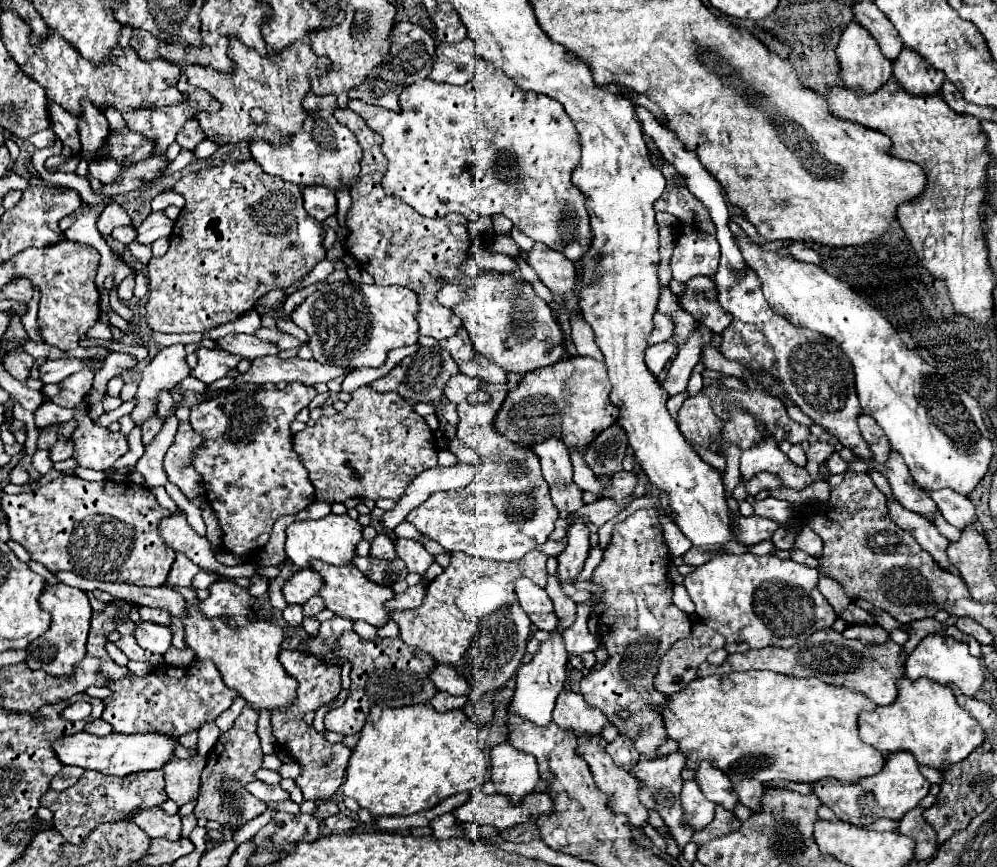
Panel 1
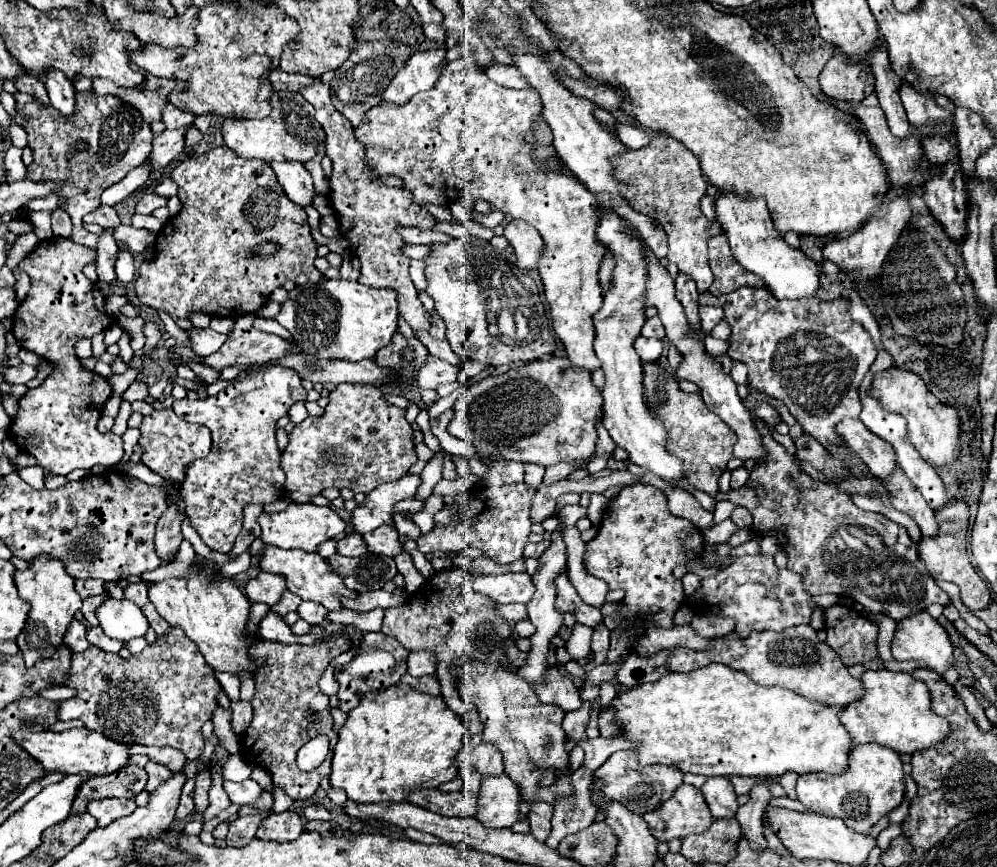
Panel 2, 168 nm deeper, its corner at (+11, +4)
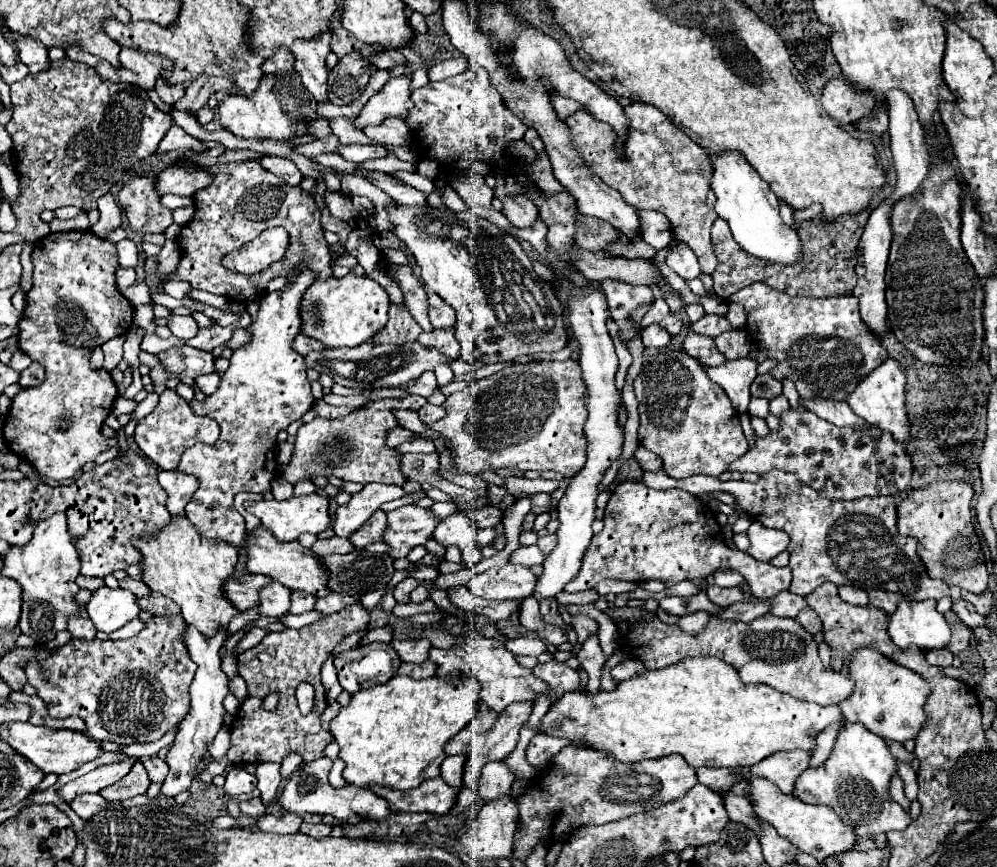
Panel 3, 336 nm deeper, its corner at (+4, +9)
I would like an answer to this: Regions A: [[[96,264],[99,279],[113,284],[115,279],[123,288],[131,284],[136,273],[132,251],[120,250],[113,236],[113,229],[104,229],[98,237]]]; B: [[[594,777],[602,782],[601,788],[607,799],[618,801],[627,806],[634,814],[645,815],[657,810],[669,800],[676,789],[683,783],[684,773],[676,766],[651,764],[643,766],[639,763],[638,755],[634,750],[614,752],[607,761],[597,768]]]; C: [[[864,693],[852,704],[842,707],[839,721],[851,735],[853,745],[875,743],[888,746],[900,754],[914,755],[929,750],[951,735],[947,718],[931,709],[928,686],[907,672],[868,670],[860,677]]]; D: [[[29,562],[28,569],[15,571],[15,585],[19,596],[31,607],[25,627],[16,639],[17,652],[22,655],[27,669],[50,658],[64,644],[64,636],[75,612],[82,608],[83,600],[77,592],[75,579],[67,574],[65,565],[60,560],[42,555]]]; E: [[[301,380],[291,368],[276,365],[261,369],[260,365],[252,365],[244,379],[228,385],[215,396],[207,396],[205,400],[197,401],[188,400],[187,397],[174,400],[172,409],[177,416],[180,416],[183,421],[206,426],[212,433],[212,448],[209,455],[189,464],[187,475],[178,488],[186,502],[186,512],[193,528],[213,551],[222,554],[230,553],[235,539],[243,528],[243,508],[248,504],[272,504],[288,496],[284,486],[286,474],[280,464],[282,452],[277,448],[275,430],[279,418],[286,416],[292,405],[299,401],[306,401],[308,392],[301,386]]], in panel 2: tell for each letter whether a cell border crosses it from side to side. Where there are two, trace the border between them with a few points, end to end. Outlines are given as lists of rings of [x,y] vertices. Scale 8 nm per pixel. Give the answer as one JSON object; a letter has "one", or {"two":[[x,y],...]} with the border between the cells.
{"A":{"two":[[120,250],[114,263],[116,278]]},"B":"one","C":"one","D":"one","E":"one"}

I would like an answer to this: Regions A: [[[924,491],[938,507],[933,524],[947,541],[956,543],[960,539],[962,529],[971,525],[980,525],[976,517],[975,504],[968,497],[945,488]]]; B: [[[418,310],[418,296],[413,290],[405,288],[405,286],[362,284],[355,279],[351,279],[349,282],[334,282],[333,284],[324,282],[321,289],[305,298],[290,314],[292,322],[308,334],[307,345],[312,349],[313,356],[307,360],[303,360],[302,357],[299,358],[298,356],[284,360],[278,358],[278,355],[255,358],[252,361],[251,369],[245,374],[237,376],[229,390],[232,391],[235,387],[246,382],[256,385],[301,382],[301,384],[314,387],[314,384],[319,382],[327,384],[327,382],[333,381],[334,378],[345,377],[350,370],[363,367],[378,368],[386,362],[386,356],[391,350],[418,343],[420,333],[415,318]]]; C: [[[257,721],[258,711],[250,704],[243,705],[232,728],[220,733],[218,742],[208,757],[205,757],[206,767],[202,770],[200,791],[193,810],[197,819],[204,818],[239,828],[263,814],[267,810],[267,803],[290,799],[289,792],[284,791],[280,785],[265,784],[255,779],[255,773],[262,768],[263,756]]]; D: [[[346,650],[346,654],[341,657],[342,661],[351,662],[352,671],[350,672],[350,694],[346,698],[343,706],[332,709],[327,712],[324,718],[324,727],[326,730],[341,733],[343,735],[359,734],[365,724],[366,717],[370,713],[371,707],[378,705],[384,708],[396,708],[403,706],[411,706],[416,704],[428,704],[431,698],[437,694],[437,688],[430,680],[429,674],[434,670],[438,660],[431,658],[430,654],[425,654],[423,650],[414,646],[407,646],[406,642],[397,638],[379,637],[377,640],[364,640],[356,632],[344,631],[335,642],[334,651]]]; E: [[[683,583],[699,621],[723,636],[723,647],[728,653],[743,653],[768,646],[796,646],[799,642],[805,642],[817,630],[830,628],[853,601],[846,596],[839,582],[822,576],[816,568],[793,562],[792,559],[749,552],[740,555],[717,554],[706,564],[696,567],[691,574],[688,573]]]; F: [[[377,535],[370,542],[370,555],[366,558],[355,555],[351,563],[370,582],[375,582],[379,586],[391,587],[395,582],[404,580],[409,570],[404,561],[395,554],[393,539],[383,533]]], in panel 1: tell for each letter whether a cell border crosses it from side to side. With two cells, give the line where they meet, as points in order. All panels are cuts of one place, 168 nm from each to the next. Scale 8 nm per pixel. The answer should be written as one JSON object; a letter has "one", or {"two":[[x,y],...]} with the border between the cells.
{"A":{"two":[[939,510],[949,523],[960,530]]},"B":{"two":[[310,357],[321,363],[338,365],[349,370]]},"C":{"two":[[255,779],[244,787],[249,793],[266,803]]},"D":"one","E":{"two":[[819,573],[817,575],[817,588],[832,607],[837,617]]},"F":{"two":[[369,556],[384,559],[397,557]]}}

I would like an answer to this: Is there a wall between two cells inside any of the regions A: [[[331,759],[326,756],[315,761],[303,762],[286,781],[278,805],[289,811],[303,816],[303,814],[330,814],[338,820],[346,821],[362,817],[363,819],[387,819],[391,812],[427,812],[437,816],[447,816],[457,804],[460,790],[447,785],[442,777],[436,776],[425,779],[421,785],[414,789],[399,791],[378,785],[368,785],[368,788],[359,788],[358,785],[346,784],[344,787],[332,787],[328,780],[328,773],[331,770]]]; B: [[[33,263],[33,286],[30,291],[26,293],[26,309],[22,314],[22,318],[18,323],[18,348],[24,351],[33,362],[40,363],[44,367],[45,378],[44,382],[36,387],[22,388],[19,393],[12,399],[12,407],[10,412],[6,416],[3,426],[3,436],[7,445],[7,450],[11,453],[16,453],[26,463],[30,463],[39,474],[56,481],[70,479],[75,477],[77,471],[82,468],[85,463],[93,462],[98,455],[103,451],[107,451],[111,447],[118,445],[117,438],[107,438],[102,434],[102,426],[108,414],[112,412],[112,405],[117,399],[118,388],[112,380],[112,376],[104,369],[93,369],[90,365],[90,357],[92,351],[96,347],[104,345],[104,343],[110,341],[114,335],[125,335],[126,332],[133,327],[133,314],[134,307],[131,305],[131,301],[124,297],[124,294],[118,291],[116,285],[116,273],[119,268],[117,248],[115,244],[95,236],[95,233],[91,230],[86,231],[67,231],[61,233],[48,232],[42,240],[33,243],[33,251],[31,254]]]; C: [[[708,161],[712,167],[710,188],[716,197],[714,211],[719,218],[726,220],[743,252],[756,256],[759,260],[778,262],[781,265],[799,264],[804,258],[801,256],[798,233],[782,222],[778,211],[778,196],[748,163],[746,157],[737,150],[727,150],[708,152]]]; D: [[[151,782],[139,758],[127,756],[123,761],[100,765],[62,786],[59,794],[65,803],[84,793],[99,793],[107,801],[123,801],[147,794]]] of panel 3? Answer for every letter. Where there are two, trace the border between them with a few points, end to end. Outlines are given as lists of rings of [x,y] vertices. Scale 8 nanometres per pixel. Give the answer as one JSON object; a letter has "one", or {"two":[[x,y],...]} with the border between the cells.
{"A":{"two":[[367,788],[380,796],[387,803],[391,811]]},"B":"one","C":"one","D":{"two":[[138,759],[119,780],[106,786],[99,793]]}}

